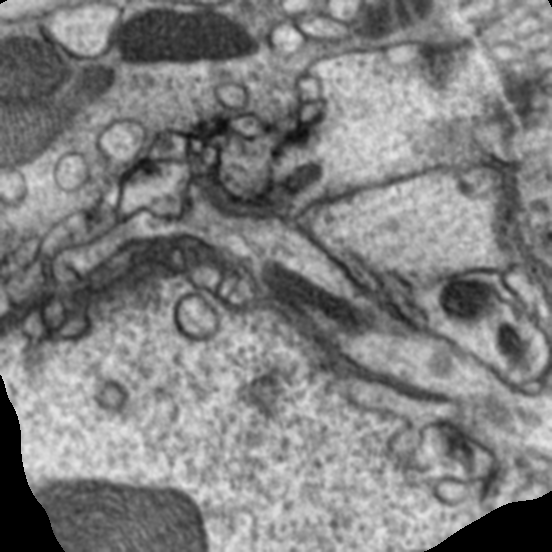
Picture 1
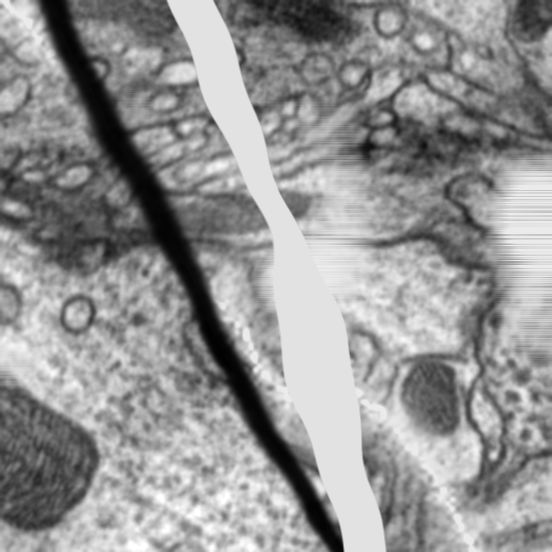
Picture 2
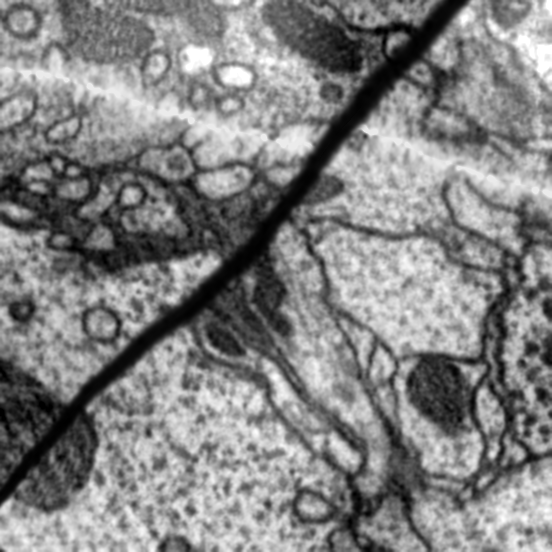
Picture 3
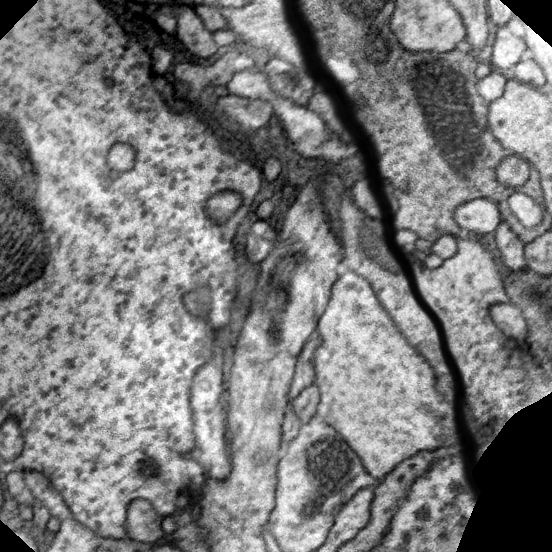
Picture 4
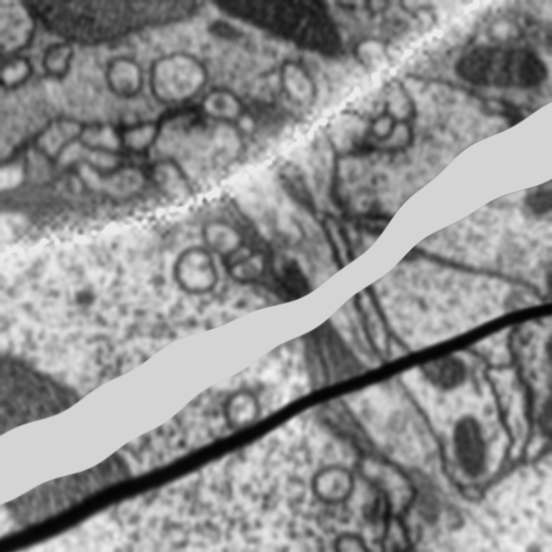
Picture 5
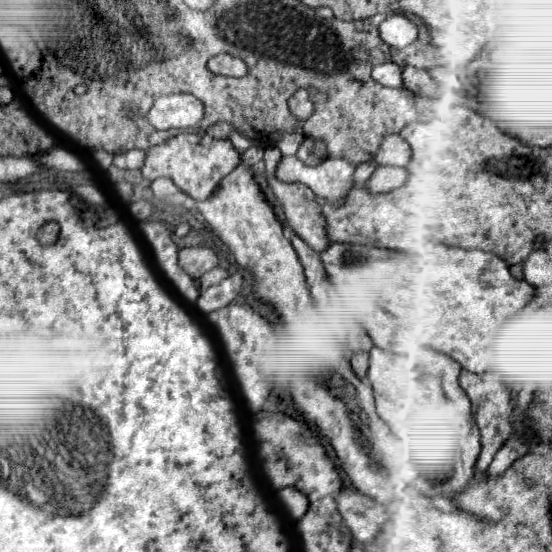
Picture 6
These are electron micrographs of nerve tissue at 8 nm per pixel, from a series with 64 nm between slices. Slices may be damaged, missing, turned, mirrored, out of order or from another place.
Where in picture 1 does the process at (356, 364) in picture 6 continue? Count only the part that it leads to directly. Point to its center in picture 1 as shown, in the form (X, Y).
(417, 317)

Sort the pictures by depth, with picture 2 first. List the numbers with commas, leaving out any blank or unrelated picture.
2, 3, 4, 1, 5, 6

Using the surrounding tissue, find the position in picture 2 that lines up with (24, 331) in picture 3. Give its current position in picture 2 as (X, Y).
(1, 326)

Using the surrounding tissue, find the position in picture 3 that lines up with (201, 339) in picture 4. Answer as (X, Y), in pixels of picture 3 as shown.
(253, 369)

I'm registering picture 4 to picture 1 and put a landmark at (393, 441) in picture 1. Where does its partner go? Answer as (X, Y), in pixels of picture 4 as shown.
(170, 438)

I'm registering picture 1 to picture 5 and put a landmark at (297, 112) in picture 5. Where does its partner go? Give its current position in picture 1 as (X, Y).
(236, 113)

